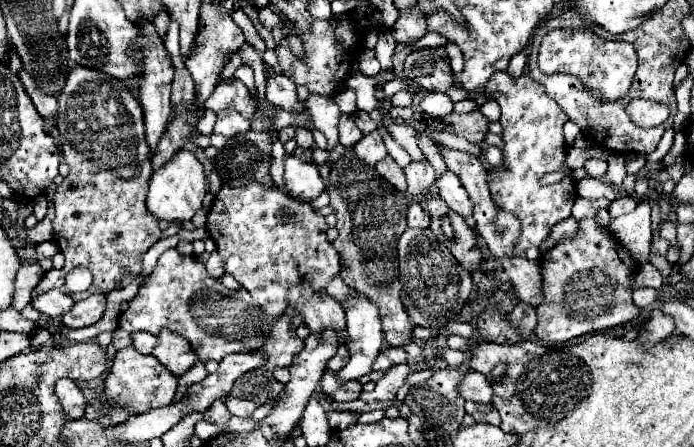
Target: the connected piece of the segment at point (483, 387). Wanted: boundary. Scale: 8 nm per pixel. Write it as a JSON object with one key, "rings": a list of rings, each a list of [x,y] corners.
{"rings":[[[468,370],[464,374],[462,382],[458,384],[458,392],[462,394],[464,400],[472,400],[472,402],[490,404],[490,398],[492,398],[492,386],[490,386],[488,378],[474,370]]]}

